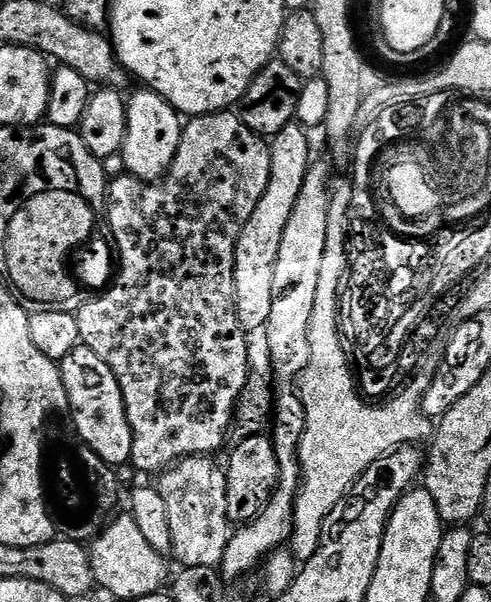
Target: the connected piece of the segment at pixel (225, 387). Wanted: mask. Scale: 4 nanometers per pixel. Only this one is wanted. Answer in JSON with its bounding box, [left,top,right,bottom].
[75,112,270,475]

